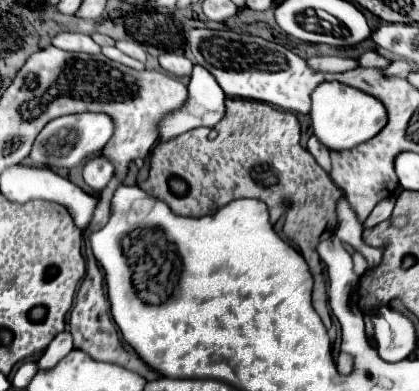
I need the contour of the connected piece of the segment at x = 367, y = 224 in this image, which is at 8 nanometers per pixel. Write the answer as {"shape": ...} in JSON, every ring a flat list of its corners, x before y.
{"shape":[[385,198,383,202,379,202,379,204,373,208,371,216,363,222,363,228,373,228,375,224,379,224,379,222,387,220,387,218,391,216,393,206,395,206,395,198]]}

